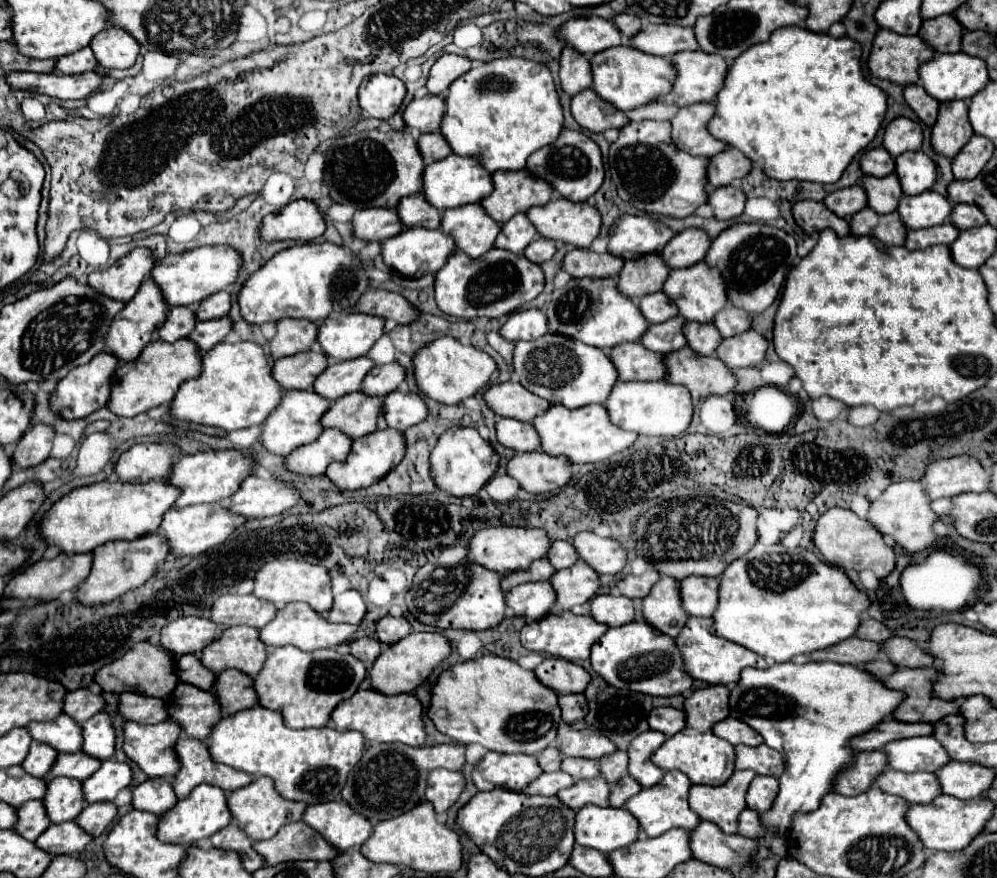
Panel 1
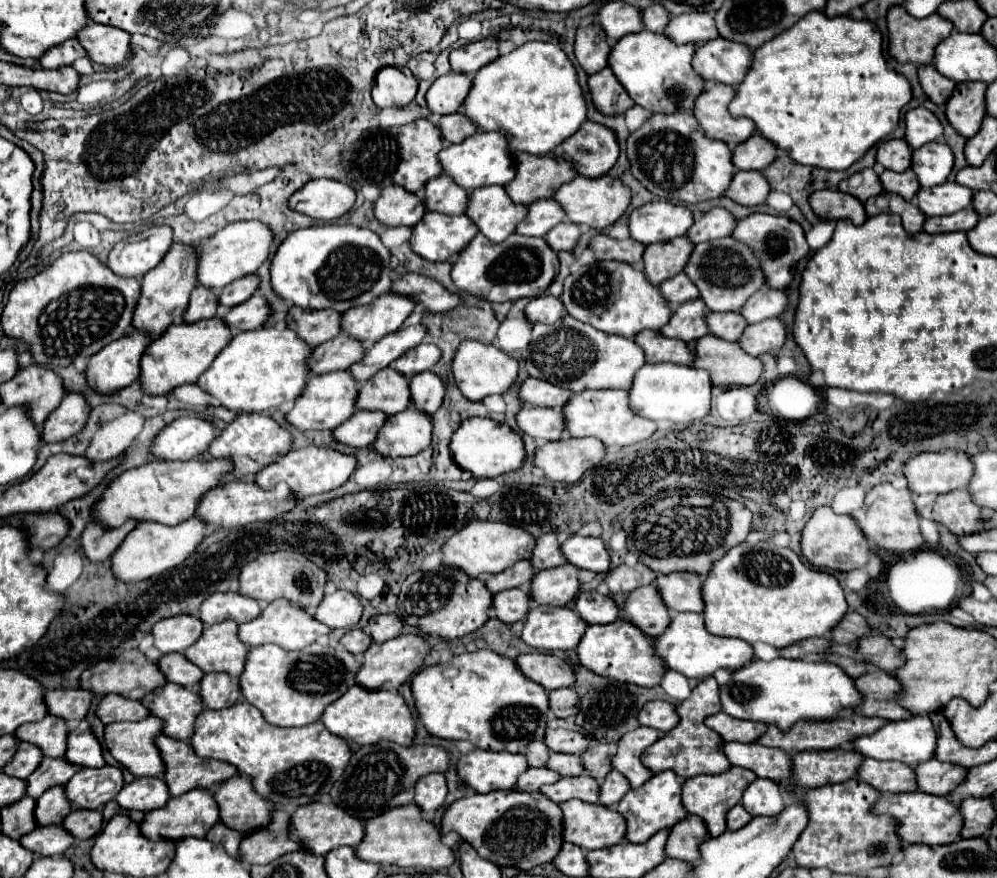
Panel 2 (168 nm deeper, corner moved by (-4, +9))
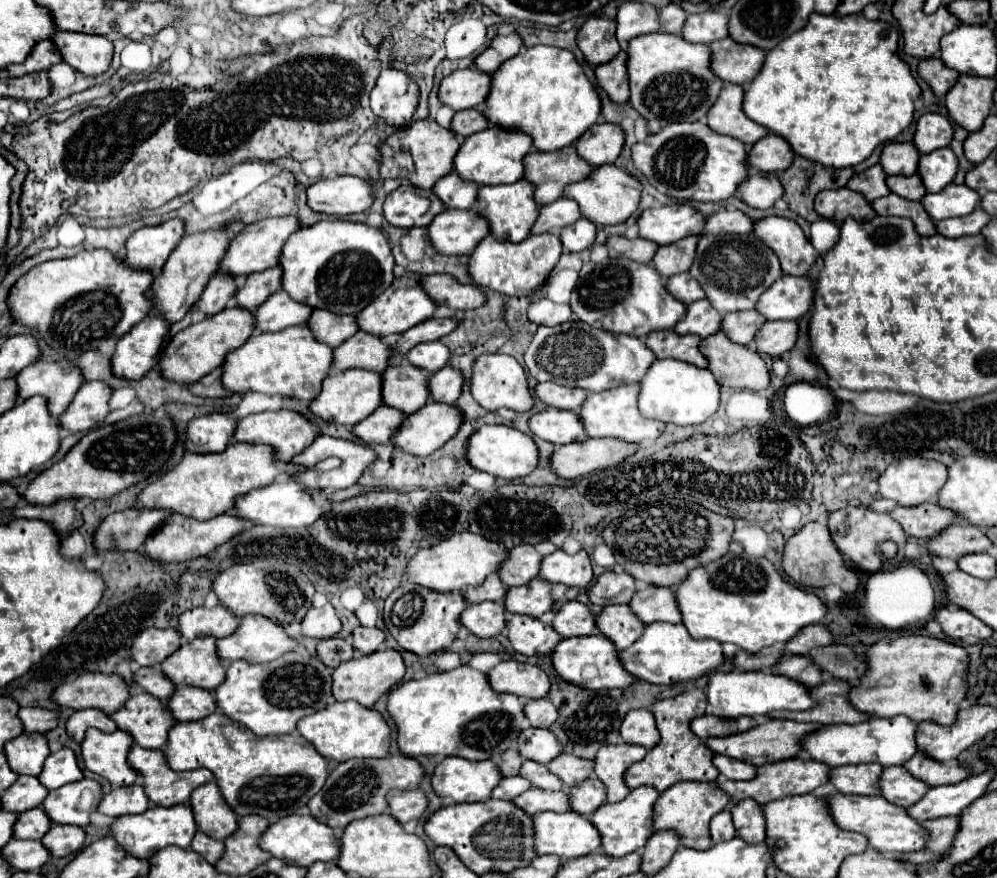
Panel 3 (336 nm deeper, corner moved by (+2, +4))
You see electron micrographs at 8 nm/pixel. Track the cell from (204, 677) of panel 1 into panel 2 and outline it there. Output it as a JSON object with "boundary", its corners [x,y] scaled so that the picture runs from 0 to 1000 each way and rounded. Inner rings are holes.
{"boundary":[[[166,744],[160,748],[158,757],[162,767],[169,771],[169,776],[191,782],[191,785],[199,782],[201,773],[205,771],[203,762],[199,762],[199,757],[195,757],[193,753],[187,753],[183,744]]]}

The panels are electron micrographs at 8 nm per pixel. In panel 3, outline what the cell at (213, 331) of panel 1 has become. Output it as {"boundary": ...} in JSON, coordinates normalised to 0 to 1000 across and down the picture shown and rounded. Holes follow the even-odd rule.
{"boundary":[[[279,330],[255,355],[257,374],[263,378],[279,378],[289,371],[307,369],[313,360],[313,353],[313,349],[297,344],[285,335],[285,330]]]}

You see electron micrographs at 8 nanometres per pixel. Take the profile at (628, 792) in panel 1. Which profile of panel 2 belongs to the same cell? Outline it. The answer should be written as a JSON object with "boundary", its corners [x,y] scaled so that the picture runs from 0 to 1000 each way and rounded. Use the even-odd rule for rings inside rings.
{"boundary":[[[612,878],[604,892],[604,912],[608,919],[616,919],[630,901],[632,901],[632,890],[628,890],[628,885],[624,885],[624,880],[620,878]]]}

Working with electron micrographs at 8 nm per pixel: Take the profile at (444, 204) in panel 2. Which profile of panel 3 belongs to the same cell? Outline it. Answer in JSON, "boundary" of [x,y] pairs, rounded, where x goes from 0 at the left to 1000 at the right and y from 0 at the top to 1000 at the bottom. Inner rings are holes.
{"boundary":[[[451,196],[449,200],[441,203],[435,212],[435,219],[443,226],[447,237],[461,237],[469,239],[477,232],[479,223],[479,210],[471,205],[463,205],[457,196]]]}

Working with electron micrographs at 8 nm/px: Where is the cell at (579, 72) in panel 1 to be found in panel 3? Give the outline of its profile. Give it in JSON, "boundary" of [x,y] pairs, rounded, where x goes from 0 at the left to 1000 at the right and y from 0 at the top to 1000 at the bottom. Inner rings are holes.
{"boundary":[[[604,18],[590,21],[584,27],[578,48],[592,73],[606,73],[614,68],[614,64],[622,59],[622,50],[618,46],[618,23]]]}

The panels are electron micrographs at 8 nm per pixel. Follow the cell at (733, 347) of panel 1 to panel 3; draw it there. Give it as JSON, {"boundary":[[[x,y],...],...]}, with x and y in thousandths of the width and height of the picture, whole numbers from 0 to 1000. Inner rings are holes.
{"boundary":[[[774,364],[766,369],[766,376],[762,376],[762,380],[758,383],[758,401],[762,403],[770,403],[772,408],[784,405],[786,401],[792,401],[796,396],[800,387],[800,364]]]}

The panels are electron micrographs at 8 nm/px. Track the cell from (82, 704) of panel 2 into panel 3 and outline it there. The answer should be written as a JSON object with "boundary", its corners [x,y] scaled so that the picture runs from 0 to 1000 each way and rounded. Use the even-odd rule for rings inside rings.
{"boundary":[[[20,806],[18,818],[22,820],[24,836],[34,836],[34,834],[46,836],[58,825],[58,811],[50,811],[42,806]]]}

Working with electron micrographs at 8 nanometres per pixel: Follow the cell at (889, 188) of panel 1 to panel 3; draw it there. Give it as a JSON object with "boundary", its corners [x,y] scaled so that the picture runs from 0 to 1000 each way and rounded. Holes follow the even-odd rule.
{"boundary":[[[921,198],[917,200],[891,200],[891,214],[905,226],[923,228],[929,223],[929,214],[925,210],[925,203]]]}

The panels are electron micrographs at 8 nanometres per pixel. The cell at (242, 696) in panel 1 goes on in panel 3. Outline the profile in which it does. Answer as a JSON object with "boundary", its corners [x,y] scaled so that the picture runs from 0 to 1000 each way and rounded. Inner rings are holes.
{"boundary":[[[179,781],[173,793],[166,797],[166,806],[179,822],[203,820],[205,815],[217,809],[217,800],[213,788],[197,786],[193,781]]]}

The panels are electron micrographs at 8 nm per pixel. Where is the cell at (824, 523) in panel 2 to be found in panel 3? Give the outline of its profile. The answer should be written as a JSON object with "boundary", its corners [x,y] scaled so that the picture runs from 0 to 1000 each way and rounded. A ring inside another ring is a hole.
{"boundary":[[[810,595],[788,617],[786,631],[784,631],[784,649],[804,670],[826,670],[830,665],[839,665],[849,677],[861,670],[859,651],[847,642],[845,631],[841,631],[839,622],[835,622],[830,599],[822,595]]]}

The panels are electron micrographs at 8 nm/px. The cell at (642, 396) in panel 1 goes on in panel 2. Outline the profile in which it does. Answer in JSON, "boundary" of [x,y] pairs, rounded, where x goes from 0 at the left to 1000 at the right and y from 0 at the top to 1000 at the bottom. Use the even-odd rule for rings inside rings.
{"boundary":[[[646,416],[632,441],[632,466],[654,479],[674,479],[674,482],[694,482],[702,479],[712,468],[712,429],[704,420],[694,420],[690,416]]]}

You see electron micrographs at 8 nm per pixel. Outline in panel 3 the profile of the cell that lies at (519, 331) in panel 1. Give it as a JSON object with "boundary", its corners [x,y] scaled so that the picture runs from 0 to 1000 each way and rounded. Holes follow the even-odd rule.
{"boundary":[[[544,339],[540,344],[536,344],[530,353],[530,362],[540,369],[540,371],[558,371],[562,367],[568,367],[574,362],[574,353],[570,346],[556,346],[550,339]]]}

